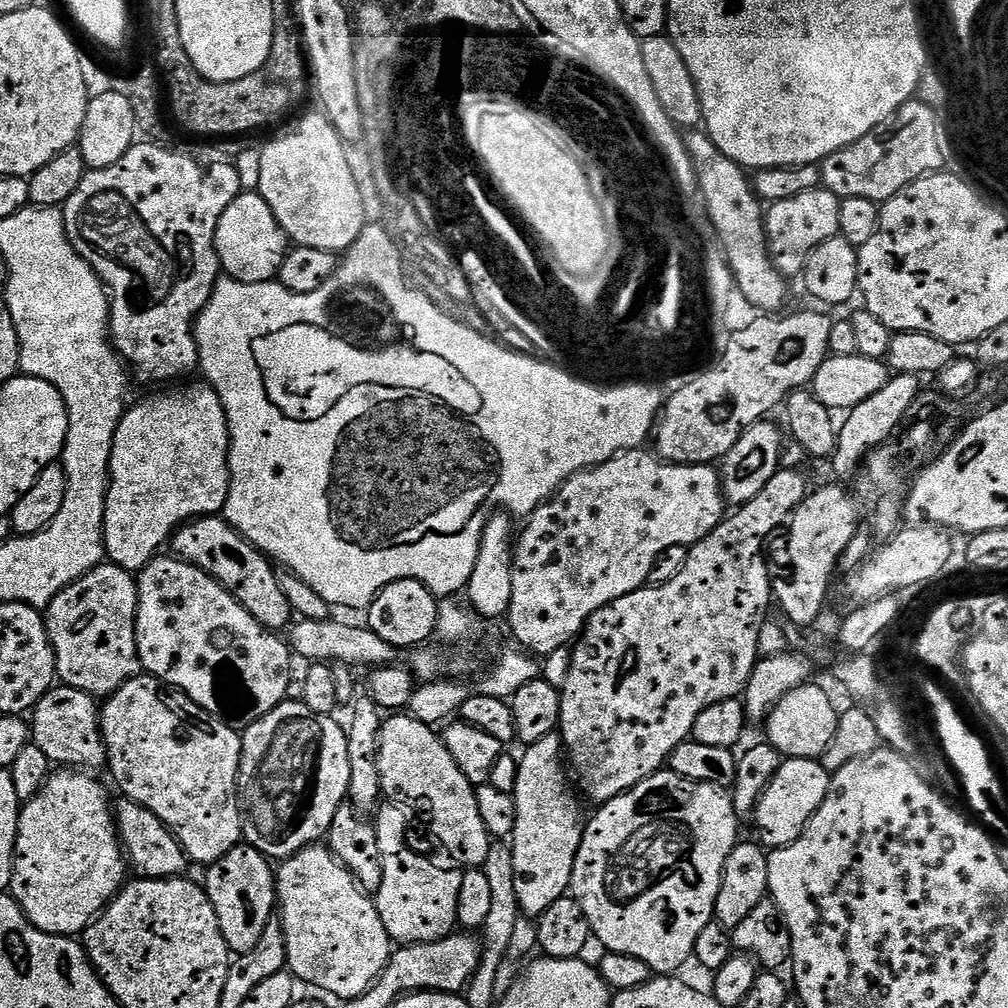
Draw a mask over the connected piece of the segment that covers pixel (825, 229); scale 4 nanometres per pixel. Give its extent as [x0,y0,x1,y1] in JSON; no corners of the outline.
[764,186,840,277]

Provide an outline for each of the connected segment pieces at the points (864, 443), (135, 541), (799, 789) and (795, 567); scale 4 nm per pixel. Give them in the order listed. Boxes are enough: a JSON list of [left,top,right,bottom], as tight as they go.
[[830,373,922,484],[104,382,230,574],[754,759,831,850],[774,487,862,625]]

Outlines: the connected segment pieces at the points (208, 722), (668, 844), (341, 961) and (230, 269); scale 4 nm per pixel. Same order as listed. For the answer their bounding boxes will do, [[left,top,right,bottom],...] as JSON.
[[100,674,244,865],[571,770,738,974],[276,846,394,1002],[216,191,290,284]]

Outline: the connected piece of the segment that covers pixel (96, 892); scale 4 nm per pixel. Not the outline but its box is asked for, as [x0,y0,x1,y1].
[10,767,126,937]

